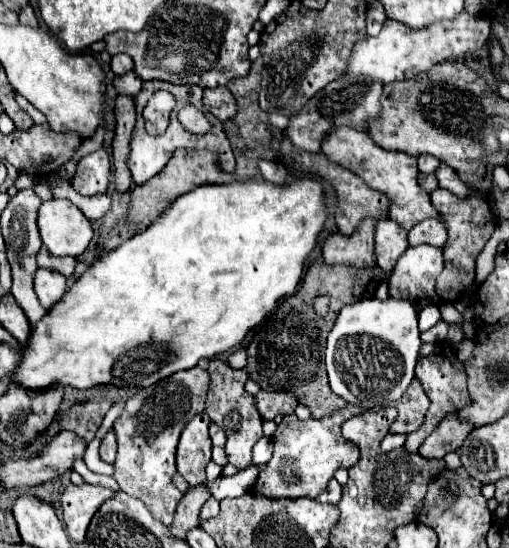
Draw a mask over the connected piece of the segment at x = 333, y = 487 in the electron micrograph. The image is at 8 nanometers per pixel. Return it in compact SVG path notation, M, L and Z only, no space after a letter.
M332 478L330 484L326 486L326 490L318 496L318 500L320 500L320 502L326 502L326 504L338 504L340 496L342 496L342 488L340 488L340 484Z

